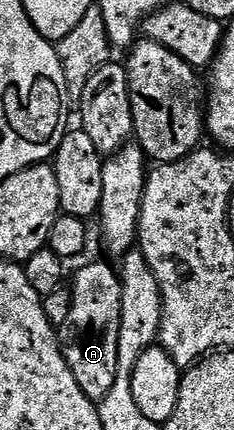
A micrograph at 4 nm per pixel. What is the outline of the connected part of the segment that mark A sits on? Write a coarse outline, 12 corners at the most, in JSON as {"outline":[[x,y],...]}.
{"outline":[[87,264],[69,284],[63,357],[90,400],[117,382],[118,271]]}

